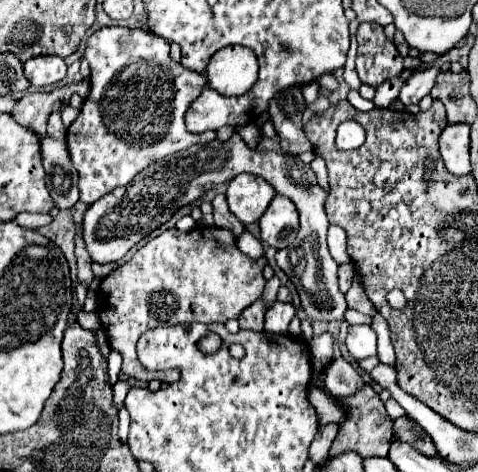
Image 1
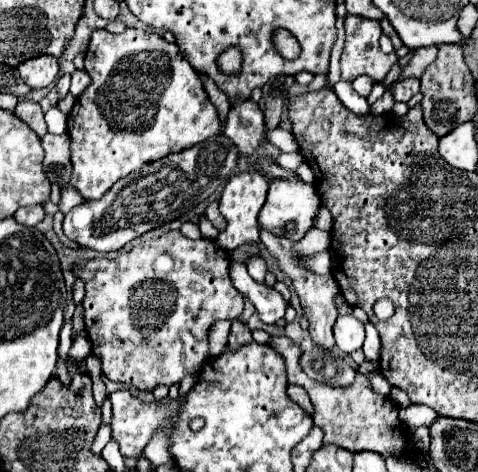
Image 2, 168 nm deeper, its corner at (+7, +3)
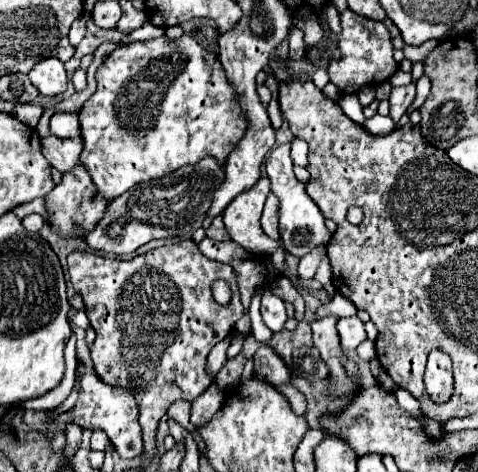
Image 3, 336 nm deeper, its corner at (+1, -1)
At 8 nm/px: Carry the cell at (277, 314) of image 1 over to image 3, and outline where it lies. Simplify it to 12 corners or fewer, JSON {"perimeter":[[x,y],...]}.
{"perimeter":[[262,296],[262,320],[280,332],[288,320],[284,300]]}

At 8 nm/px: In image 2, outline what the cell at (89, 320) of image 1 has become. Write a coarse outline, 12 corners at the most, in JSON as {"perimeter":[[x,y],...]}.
{"perimeter":[[78,336],[70,348],[70,362],[90,354],[90,340]]}

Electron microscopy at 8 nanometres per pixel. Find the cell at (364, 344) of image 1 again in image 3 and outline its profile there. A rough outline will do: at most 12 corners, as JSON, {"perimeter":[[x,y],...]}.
{"perimeter":[[358,316],[340,318],[338,334],[346,352],[366,340]]}

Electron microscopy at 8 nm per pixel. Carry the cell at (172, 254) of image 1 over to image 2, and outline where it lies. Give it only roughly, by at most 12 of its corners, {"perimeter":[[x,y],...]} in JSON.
{"perimeter":[[178,230],[78,260],[102,376],[152,392],[244,296]]}

